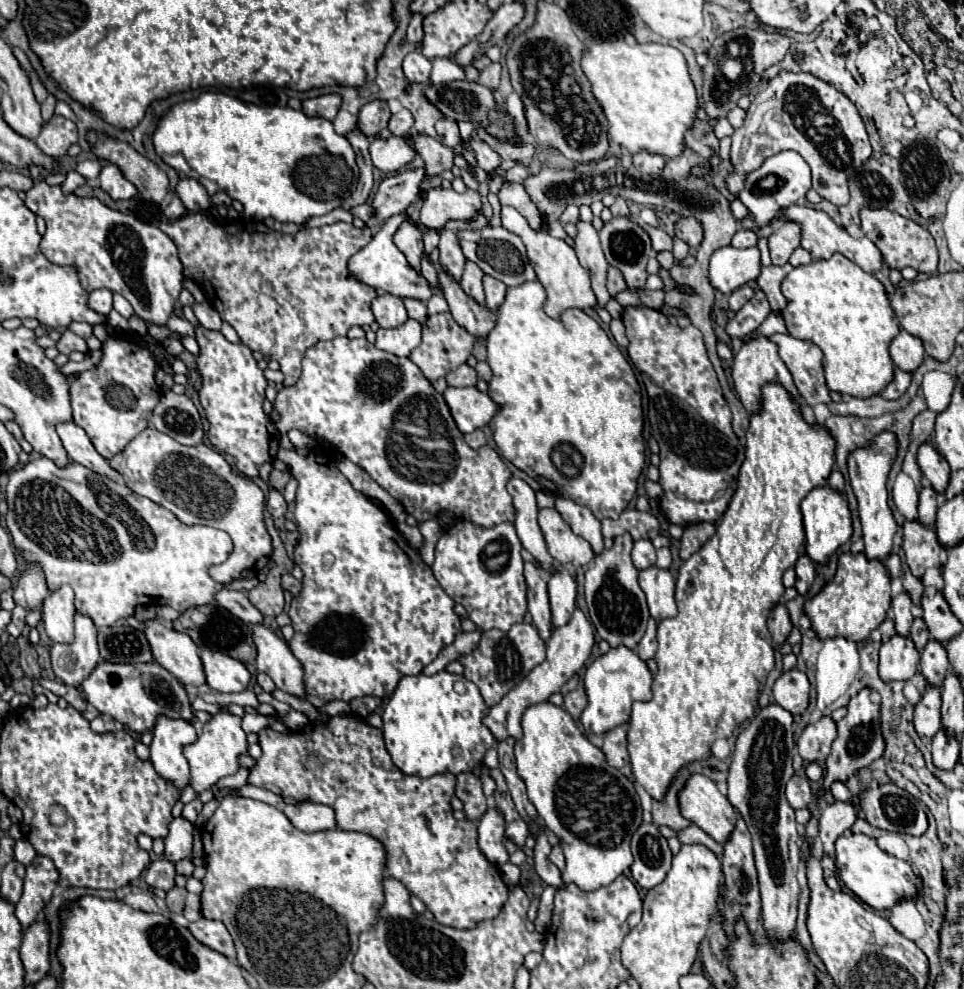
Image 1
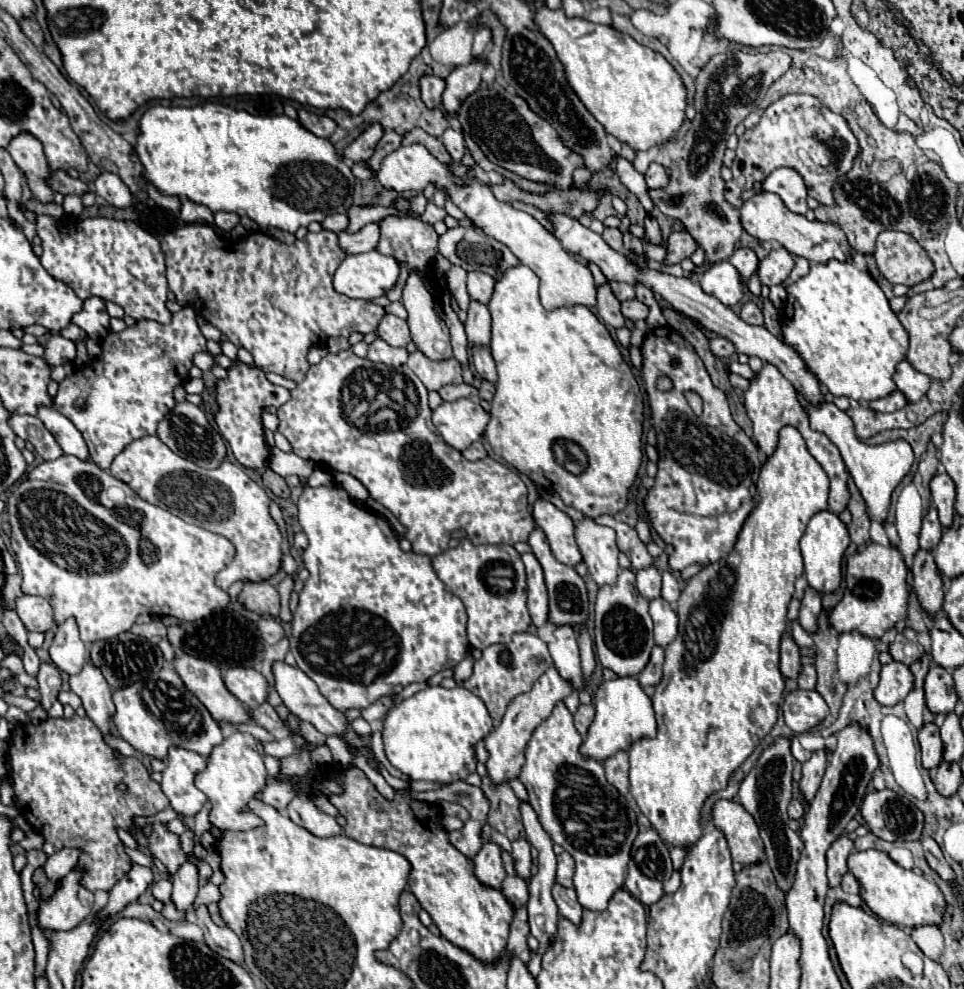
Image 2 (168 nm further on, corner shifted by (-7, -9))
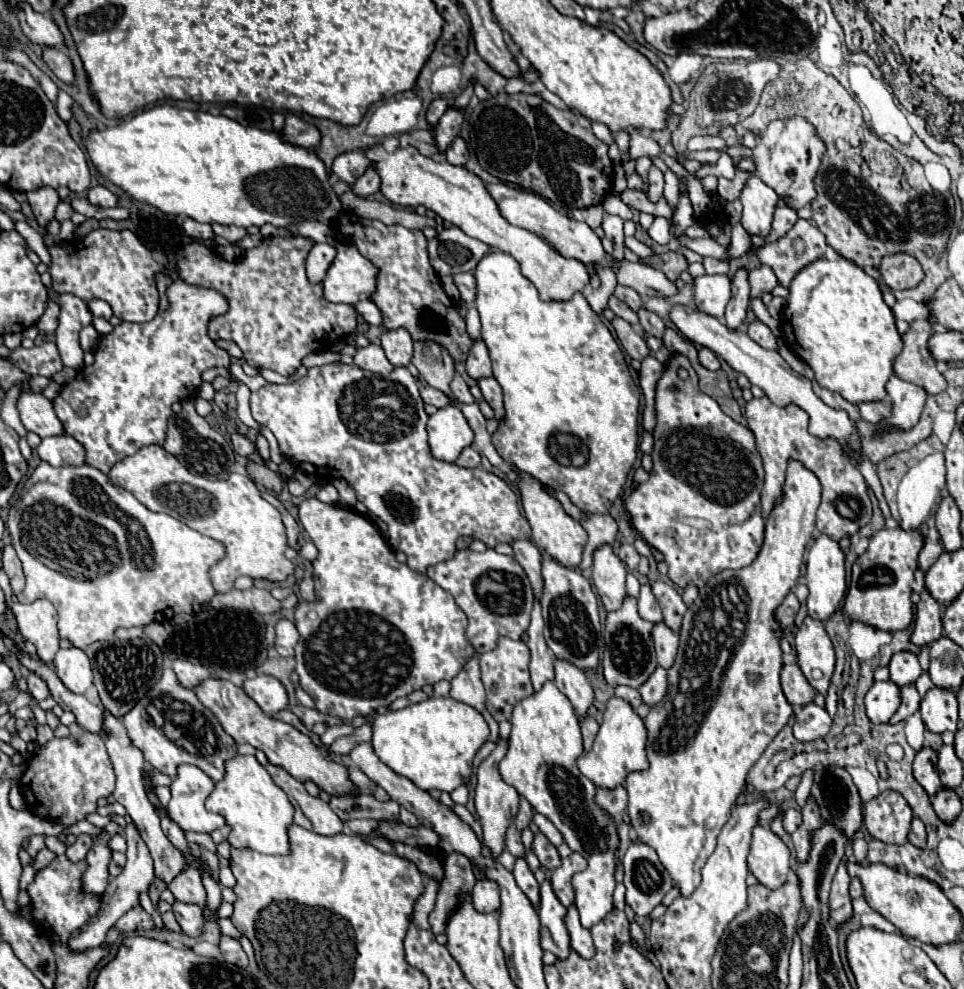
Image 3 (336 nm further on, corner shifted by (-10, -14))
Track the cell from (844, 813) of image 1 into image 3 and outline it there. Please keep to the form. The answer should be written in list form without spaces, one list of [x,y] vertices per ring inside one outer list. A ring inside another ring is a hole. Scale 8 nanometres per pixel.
[[[845,862],[839,864],[837,874],[833,878],[833,886],[831,886],[831,898],[829,898],[829,906],[831,906],[831,918],[841,924],[847,918],[851,918],[853,910],[851,910],[851,898],[849,898],[849,874],[845,868]]]

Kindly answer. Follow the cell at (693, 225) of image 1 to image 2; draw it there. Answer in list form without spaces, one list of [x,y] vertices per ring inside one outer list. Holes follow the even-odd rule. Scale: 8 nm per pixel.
[[[678,231],[672,233],[668,237],[668,245],[666,245],[666,257],[662,261],[662,265],[674,265],[680,263],[682,259],[690,257],[696,249],[696,241],[686,233],[686,231]]]

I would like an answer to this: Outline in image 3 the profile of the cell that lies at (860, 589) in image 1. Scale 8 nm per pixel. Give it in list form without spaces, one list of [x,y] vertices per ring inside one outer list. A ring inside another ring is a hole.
[[[883,528],[875,536],[871,536],[869,548],[853,564],[853,580],[849,584],[847,598],[843,604],[845,616],[849,616],[849,620],[861,620],[871,628],[885,632],[905,630],[913,620],[911,584],[913,572],[917,568],[917,554],[921,548],[921,530],[905,532],[901,528]]]

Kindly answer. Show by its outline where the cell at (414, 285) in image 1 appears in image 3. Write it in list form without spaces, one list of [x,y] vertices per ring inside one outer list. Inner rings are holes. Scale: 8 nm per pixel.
[[[341,240],[337,244],[337,258],[333,260],[325,280],[323,292],[329,302],[357,304],[367,300],[377,290],[377,268],[357,252],[353,242]]]

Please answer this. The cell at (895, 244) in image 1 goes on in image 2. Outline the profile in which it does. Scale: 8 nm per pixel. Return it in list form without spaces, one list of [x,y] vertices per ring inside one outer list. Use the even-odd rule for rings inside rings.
[[[882,231],[876,241],[874,259],[880,273],[892,283],[916,285],[934,273],[934,265],[926,259],[926,251],[902,231]]]

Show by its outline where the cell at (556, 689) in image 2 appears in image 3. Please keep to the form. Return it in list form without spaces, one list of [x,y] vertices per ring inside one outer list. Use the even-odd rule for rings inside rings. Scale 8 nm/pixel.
[[[499,740],[497,742],[497,748],[479,764],[477,768],[477,788],[475,788],[475,806],[477,806],[477,814],[479,814],[479,820],[481,820],[481,826],[483,826],[483,840],[485,844],[491,848],[493,856],[497,856],[503,848],[505,848],[505,828],[509,826],[509,822],[515,818],[517,814],[517,808],[519,808],[519,792],[505,784],[501,780],[501,774],[499,774],[499,762],[503,760],[505,756],[505,748],[509,746],[509,740]]]

